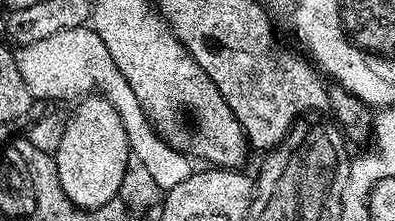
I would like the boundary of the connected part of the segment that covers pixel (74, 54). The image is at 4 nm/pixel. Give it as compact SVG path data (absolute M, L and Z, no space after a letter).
M91 27L55 31L48 39L39 39L39 43L20 46L16 50L19 75L23 75L23 83L31 91L38 102L69 101L76 102L82 97L94 93L112 101L115 111L119 111L119 119L123 119L129 151L132 157L141 160L149 170L149 174L159 183L162 191L175 188L183 179L187 179L195 171L183 154L168 145L166 138L158 133L149 116L143 111L135 91L131 91L131 83L123 79L123 71L115 67L115 59L111 59L111 51L103 47L103 39Z

